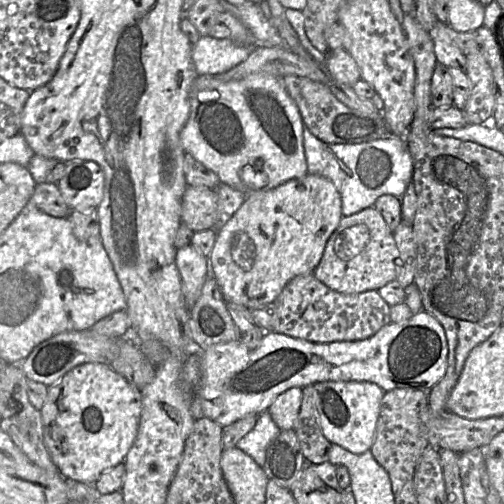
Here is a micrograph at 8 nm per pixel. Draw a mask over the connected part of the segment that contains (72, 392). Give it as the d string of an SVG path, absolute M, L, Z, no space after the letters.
M84 363L49 387L41 416L44 444L66 479L93 485L106 470L124 463L142 414L141 390L106 363Z

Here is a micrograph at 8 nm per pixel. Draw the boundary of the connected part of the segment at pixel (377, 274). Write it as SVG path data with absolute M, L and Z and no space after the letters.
M368 207L350 216L343 216L329 237L323 256L314 269L314 276L330 289L343 294L379 290L396 281L399 252L382 215Z

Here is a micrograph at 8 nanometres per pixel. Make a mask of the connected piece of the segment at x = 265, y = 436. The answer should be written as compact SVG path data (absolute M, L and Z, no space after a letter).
M264 411L258 414L256 425L238 442L237 447L263 467L266 462L267 448L280 431L281 429L273 421L270 413Z

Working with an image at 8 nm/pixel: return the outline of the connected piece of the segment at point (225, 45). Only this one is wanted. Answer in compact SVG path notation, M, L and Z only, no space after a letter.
M200 36L192 45L192 61L198 75L224 73L246 60L255 45L235 43L229 39Z

